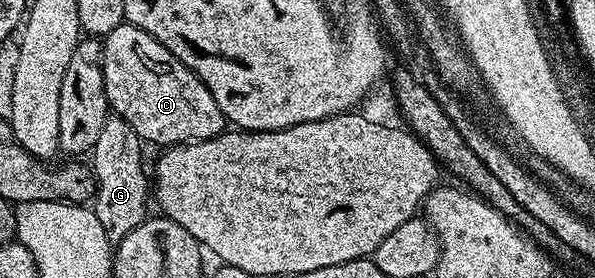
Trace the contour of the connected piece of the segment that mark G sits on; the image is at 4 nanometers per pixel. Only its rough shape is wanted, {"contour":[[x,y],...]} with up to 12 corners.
{"contour":[[111,114],[89,153],[112,245],[149,216],[144,141]]}

